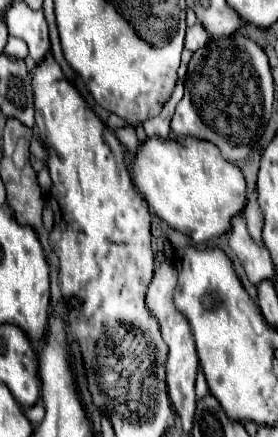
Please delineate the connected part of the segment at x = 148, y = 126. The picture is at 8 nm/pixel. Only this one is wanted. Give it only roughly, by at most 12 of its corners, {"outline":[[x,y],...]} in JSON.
{"outline":[[177,80],[173,94],[159,116],[143,124],[147,138],[169,136],[169,122],[183,98],[183,82]]}

